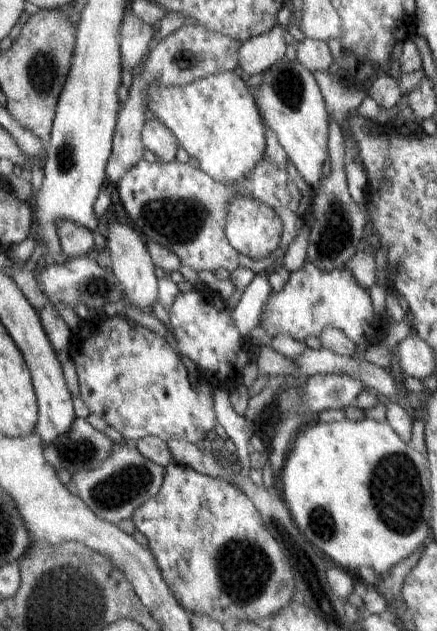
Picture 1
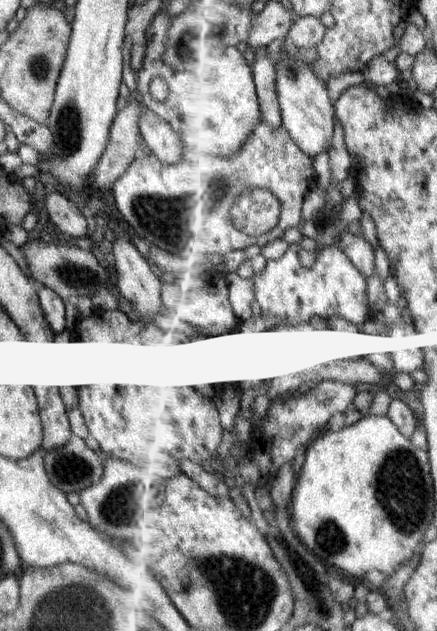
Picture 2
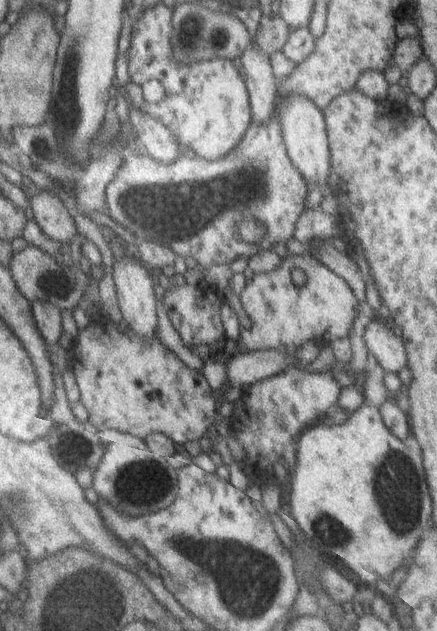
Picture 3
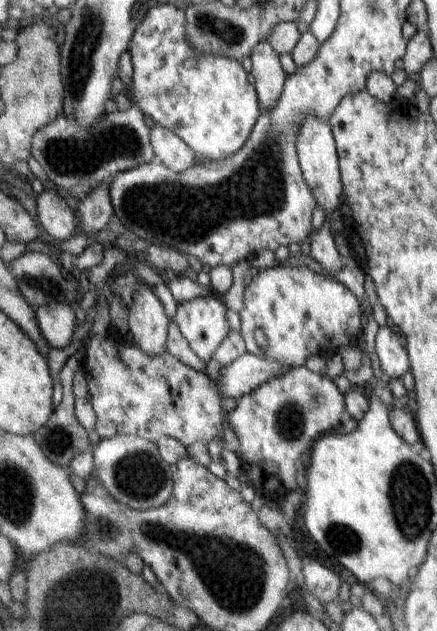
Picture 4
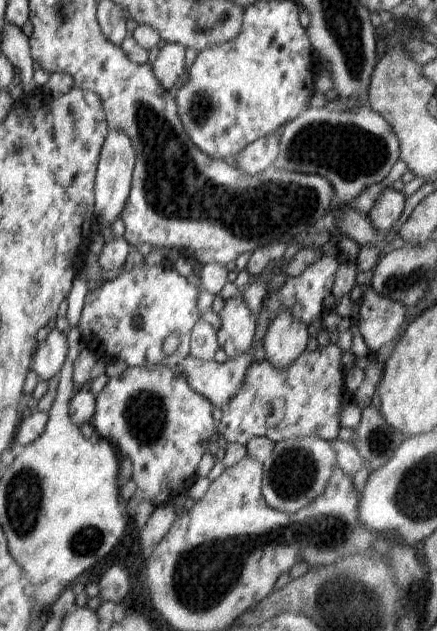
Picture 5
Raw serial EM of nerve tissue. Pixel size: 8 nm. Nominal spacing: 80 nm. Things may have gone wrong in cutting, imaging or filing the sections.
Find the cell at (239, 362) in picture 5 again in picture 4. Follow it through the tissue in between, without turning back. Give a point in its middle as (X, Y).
(248, 372)

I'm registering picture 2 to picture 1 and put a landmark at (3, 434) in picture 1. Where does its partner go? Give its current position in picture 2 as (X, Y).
(3, 456)

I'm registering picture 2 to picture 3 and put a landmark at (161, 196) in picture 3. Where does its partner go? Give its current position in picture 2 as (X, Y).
(168, 204)

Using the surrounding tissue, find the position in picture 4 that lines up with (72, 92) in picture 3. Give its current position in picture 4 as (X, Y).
(80, 96)

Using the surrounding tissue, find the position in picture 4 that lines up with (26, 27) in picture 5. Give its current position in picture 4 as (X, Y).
(410, 27)

